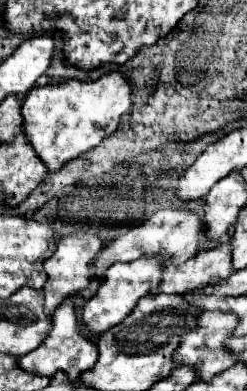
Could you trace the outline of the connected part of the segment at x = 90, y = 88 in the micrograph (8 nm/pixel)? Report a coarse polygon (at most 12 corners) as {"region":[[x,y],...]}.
{"region":[[105,73],[31,89],[27,141],[47,169],[97,147],[131,107]]}

